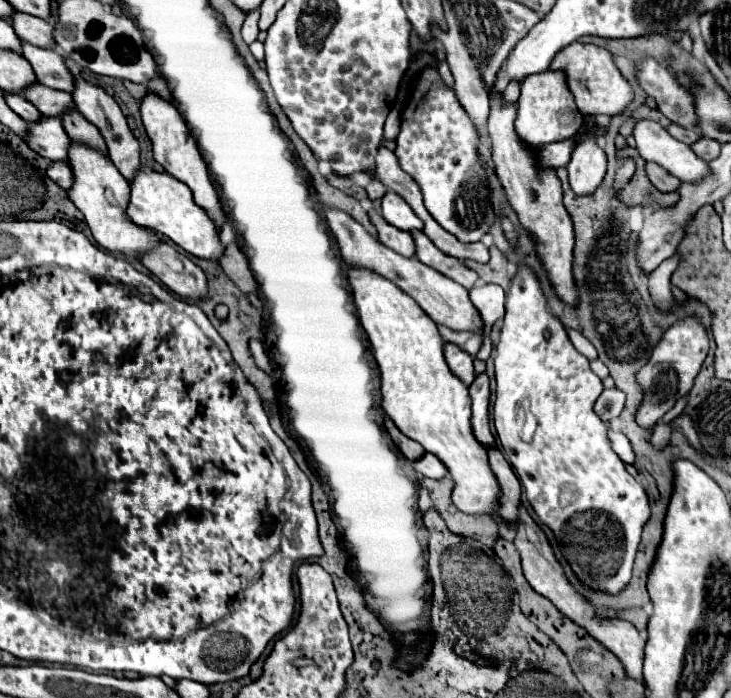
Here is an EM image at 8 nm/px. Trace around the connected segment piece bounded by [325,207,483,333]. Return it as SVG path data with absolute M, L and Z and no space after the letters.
M325 209L325 221L329 225L329 229L333 231L337 243L341 243L341 255L343 259L347 259L351 265L357 267L369 267L377 273L381 273L383 277L387 277L389 281L393 281L399 289L403 289L405 293L409 293L419 307L437 323L437 325L445 325L453 331L467 331L467 333L481 333L483 323L479 317L479 311L473 307L471 299L469 299L469 291L461 285L457 285L455 281L449 281L447 277L441 277L441 273L429 269L427 265L421 265L421 261L417 261L415 257L401 257L395 251L389 251L389 247L385 247L383 243L379 243L375 237L371 237L363 225L359 225L349 213L341 211L341 209Z

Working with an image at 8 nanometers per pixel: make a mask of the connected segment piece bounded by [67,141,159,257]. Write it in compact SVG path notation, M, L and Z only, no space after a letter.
M71 141L67 149L67 163L73 173L73 185L67 191L67 197L75 203L75 207L85 215L85 221L97 239L97 243L113 253L121 253L127 257L139 257L143 251L155 247L159 239L153 231L133 225L125 219L125 205L129 201L129 181L117 173L117 167L109 159L109 155L101 153L99 149Z

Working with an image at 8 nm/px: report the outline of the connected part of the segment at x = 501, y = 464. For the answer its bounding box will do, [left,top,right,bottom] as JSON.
[489,449,521,525]

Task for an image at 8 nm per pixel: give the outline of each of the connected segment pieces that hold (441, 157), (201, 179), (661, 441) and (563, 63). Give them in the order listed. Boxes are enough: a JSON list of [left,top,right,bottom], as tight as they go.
[[397,69,495,243],[141,93,225,231],[651,423,672,449],[551,43,633,115]]

